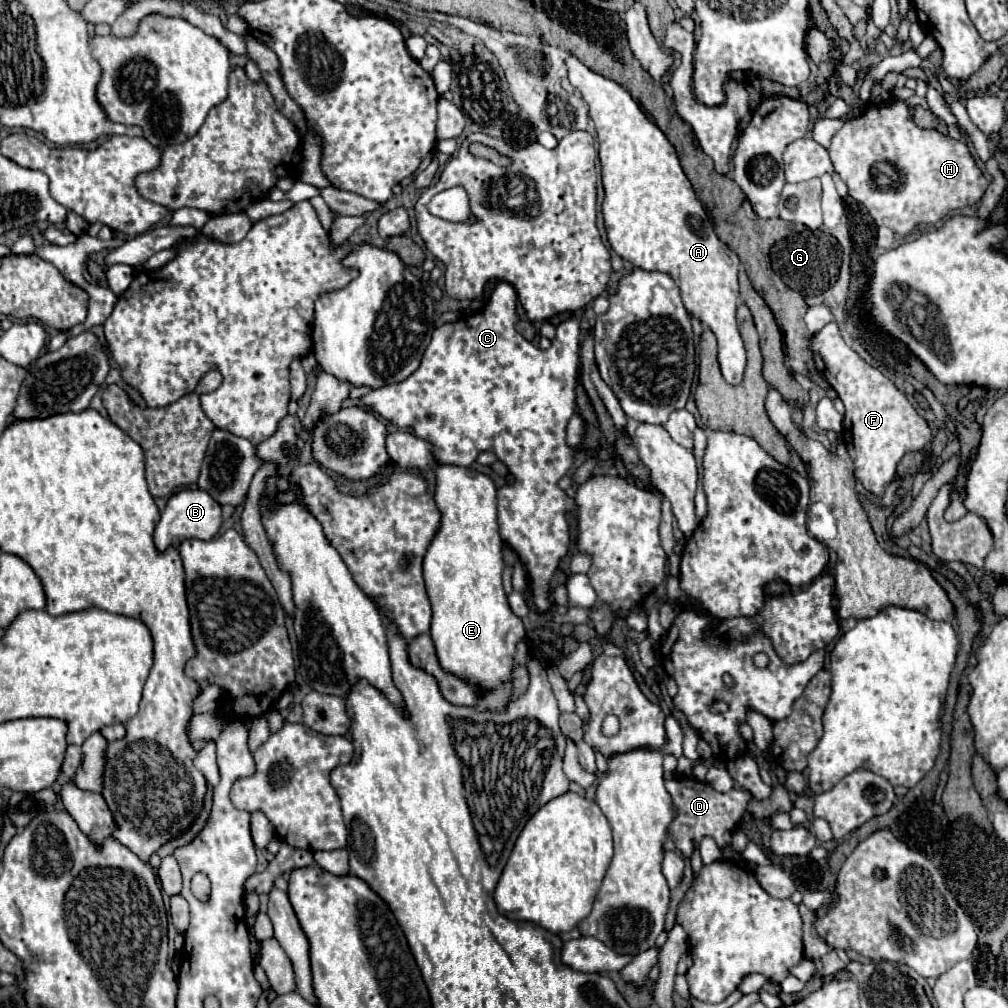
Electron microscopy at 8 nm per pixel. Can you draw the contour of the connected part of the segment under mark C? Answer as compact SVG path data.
M499 283L493 293L491 293L491 299L489 303L485 305L483 311L477 311L475 315L469 315L469 317L463 317L455 323L445 323L441 325L439 329L435 329L433 333L433 339L431 339L431 345L427 347L425 355L423 355L423 361L419 365L419 369L407 379L407 381L401 381L399 385L385 385L383 389L377 389L377 391L371 391L367 395L363 395L359 399L359 403L375 413L379 413L385 421L405 429L405 427L411 427L415 431L417 437L425 439L431 443L431 453L433 457L443 463L443 465L457 465L457 467L467 467L473 463L473 459L477 459L477 451L491 451L497 455L497 459L501 463L507 465L507 469L513 473L515 477L515 483L503 486L498 489L497 495L497 509L498 509L498 525L501 529L501 539L505 543L509 543L515 553L521 557L527 573L529 573L529 579L531 579L531 587L533 587L533 595L535 595L535 607L539 611L547 611L551 607L551 595L549 595L549 581L557 569L557 563L559 559L567 553L569 549L569 525L567 525L567 519L565 519L565 513L567 511L575 511L575 501L571 497L565 495L563 489L557 487L557 481L569 471L571 463L573 463L573 449L567 445L565 441L565 427L567 427L567 421L571 419L571 415L575 413L575 385L577 385L577 365L579 365L579 335L581 335L581 321L577 317L571 317L567 321L563 321L559 327L557 327L557 337L553 339L551 347L547 351L531 345L521 333L515 331L515 321L517 321L517 311L515 311L515 305L517 305L517 295L513 291L511 285L507 283Z

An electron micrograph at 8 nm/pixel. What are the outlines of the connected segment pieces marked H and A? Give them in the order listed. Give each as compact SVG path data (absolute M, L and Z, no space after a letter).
M889 101L889 105L875 103L863 115L845 121L827 151L835 171L849 187L849 195L867 207L877 225L885 225L901 237L915 231L919 223L933 225L955 209L975 205L987 189L987 179L971 157L965 141L955 141L935 129L917 127L911 119L911 109L903 101Z
M573 55L565 59L565 65L569 69L571 85L577 87L583 99L589 103L589 115L595 123L597 141L599 141L601 181L605 189L601 211L603 211L607 241L611 249L621 259L631 261L635 267L643 271L663 271L673 277L673 281L681 289L683 305L689 311L689 315L697 317L703 325L707 325L715 333L719 345L719 365L725 381L731 385L739 385L745 369L745 347L735 319L737 299L739 299L739 283L737 283L739 257L725 243L717 239L713 231L713 223L709 221L689 179L685 177L673 145L667 141L663 131L639 109L633 97L619 83L605 79L593 73L591 69L587 69Z

